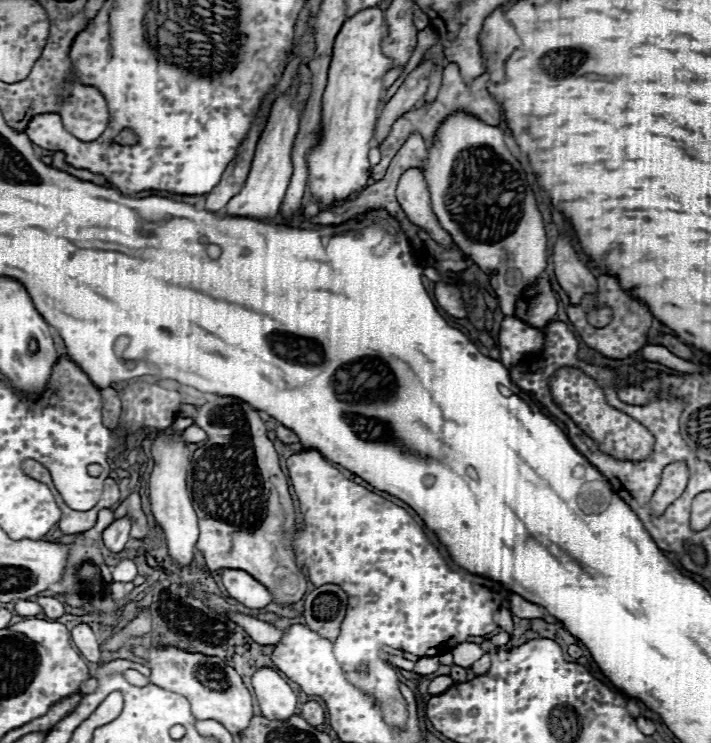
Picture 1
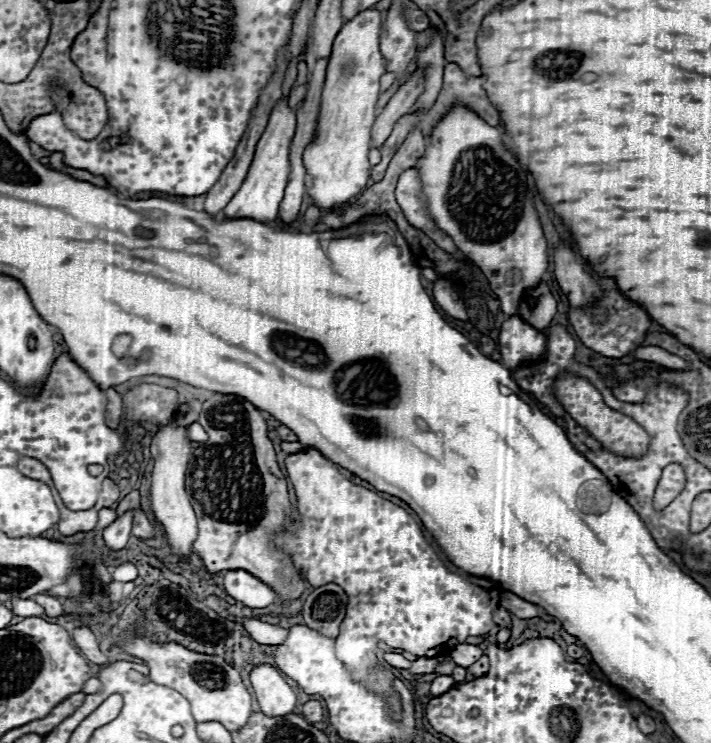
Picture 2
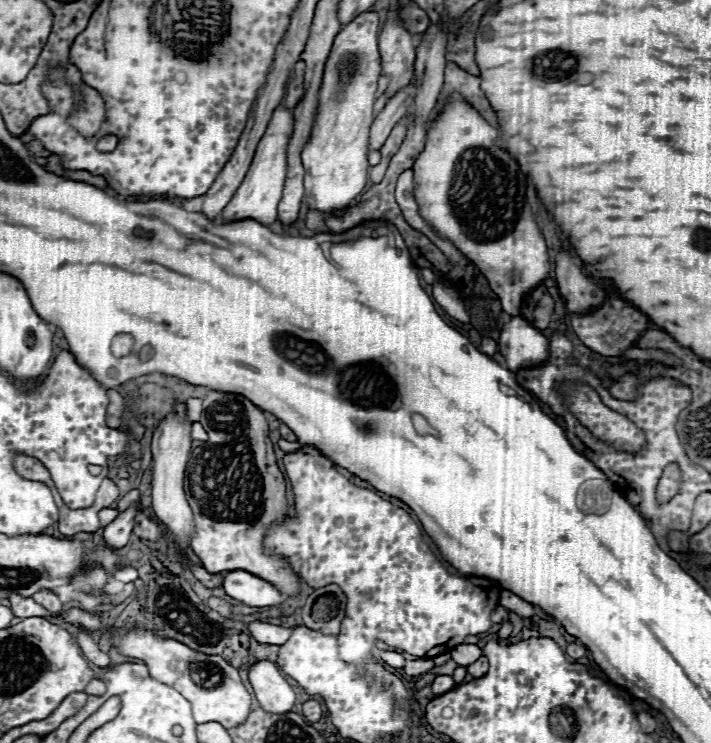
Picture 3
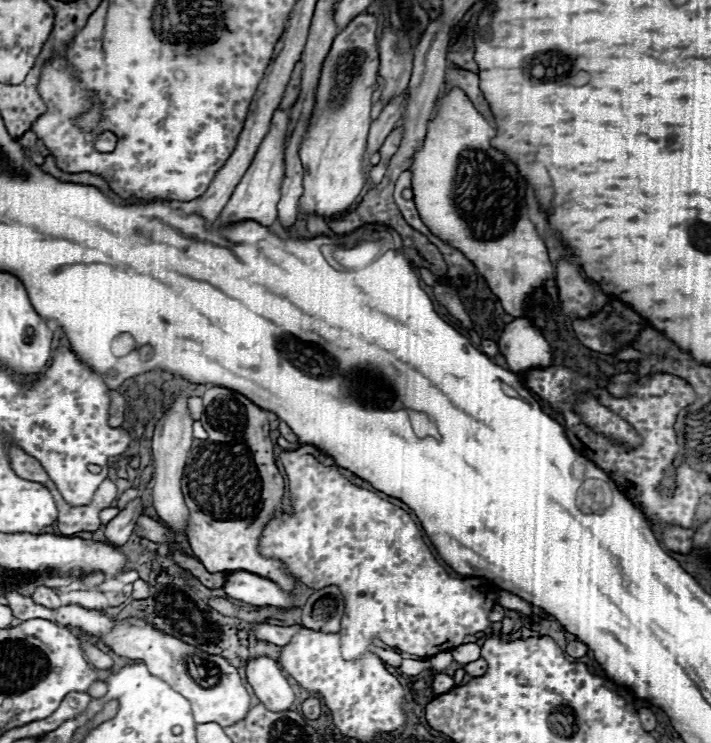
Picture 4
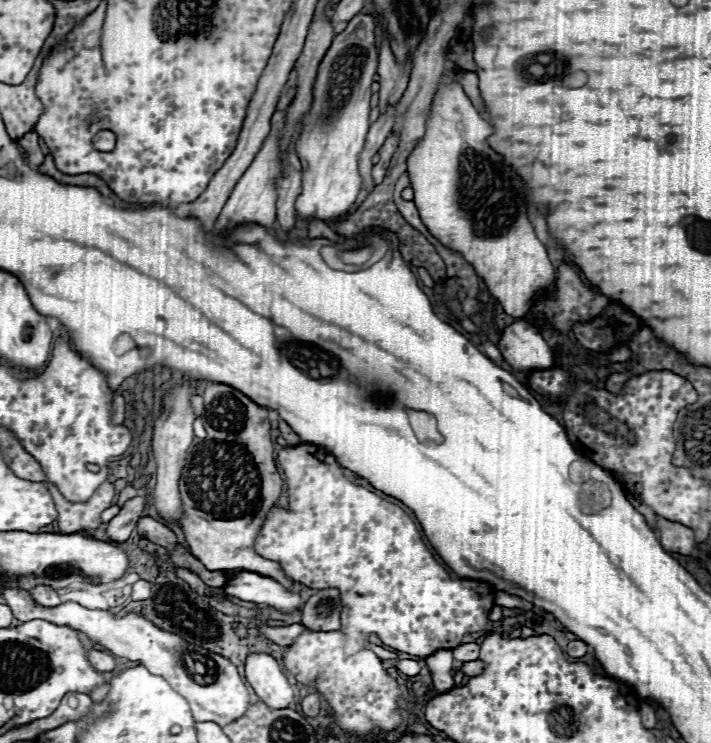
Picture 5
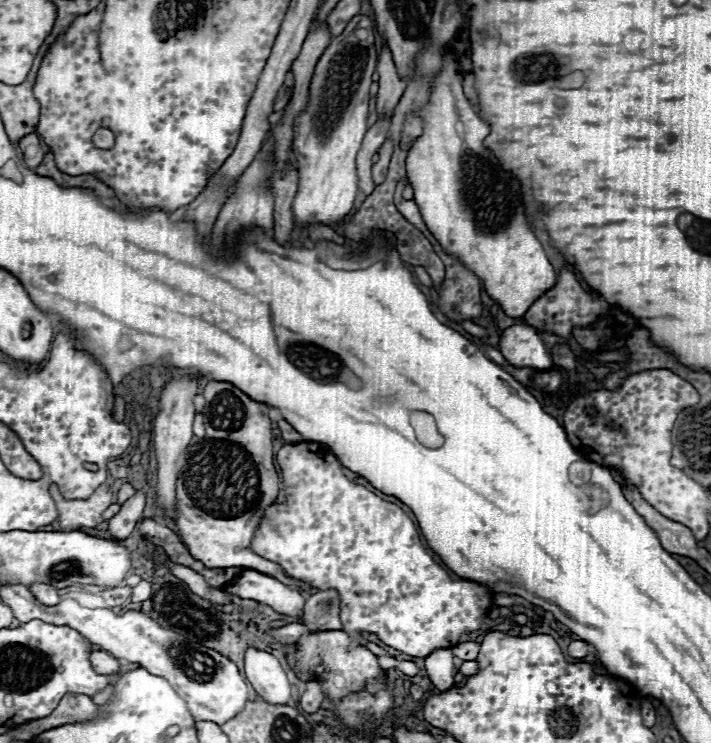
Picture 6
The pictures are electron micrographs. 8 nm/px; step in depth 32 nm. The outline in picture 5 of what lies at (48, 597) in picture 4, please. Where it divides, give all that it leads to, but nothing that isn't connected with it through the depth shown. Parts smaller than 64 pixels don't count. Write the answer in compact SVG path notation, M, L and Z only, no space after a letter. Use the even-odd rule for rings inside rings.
M38 584L32 588L32 596L36 598L36 602L40 602L42 606L58 606L60 604L60 596L56 594L54 588Z

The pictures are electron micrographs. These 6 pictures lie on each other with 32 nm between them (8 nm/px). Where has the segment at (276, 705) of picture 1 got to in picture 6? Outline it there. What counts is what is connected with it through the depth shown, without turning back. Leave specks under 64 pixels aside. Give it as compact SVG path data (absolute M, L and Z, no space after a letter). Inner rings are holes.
M248 648L244 654L246 678L262 696L272 704L288 704L290 700L290 682L280 660L264 650Z

